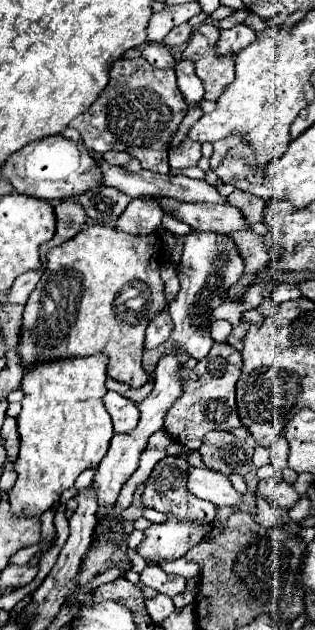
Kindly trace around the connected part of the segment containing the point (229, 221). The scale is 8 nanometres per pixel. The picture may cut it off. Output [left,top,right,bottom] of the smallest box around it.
[164,197,248,233]

